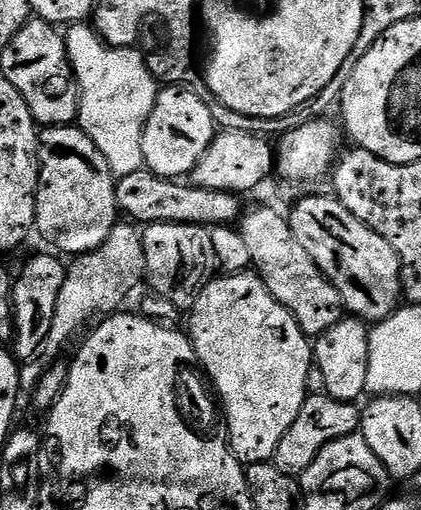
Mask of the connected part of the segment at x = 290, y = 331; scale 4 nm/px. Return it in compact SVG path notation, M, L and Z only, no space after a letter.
M254 272L223 274L212 278L201 296L197 296L189 317L189 337L195 345L200 367L204 371L207 369L206 377L215 381L214 393L225 415L232 452L247 466L272 461L277 444L281 444L281 436L293 428L293 420L297 420L307 399L306 381L313 365L312 339L303 333L295 317L277 301L269 288L265 288L263 281Z

